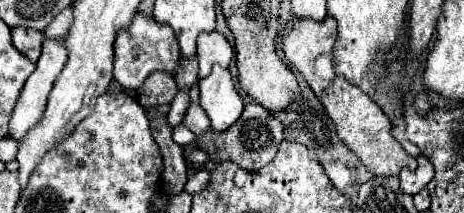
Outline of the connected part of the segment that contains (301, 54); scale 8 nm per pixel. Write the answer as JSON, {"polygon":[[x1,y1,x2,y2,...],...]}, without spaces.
{"polygon":[[329,16,323,22,295,20,293,28,283,34,281,48,289,64,303,74,315,96,325,106,343,144,347,144,349,150,353,150,359,156,359,160,369,172,373,172,375,176,399,176,399,170,403,166,415,170,417,160,411,158,401,148,401,144,391,136,391,122,383,114,383,110,363,90,351,86,343,76,335,72,333,68,335,38,337,38,337,22]]}

